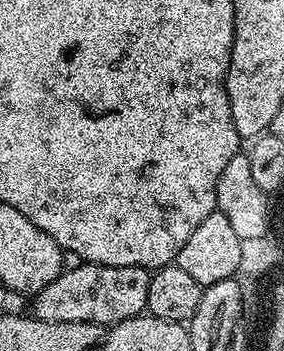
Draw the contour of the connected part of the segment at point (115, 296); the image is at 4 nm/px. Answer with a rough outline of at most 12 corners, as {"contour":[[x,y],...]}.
{"contour":[[80,262],[34,318],[114,325],[147,311],[152,272]]}

